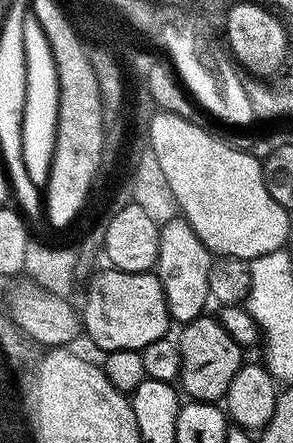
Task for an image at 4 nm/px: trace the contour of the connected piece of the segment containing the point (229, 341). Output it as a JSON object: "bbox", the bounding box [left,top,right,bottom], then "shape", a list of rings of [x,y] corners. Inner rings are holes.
{"bbox":[178,314,242,402],"shape":[[[202,314],[179,329],[180,370],[178,384],[182,392],[182,387],[184,387],[185,393],[183,392],[183,395],[185,397],[192,400],[220,402],[223,401],[230,382],[233,381],[234,376],[241,368],[240,353],[242,353],[242,348],[226,332],[215,315],[208,315]]]}

